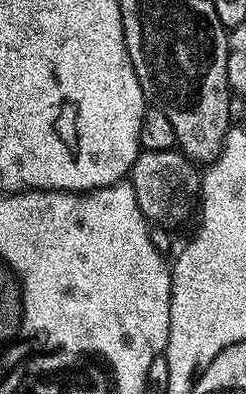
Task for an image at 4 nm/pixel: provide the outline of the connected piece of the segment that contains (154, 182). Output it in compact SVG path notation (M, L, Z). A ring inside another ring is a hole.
M178 150L141 151L129 170L128 180L134 188L139 210L153 225L175 230L174 228L184 225L191 217L193 219L199 209L201 173L195 163Z

